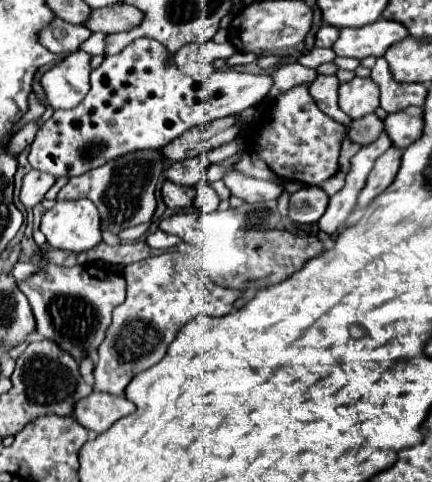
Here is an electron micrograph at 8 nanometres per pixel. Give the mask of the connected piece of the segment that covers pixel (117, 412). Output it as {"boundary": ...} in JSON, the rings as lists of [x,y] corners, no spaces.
{"boundary":[[[92,392],[74,404],[74,418],[86,430],[94,434],[106,432],[116,420],[132,414],[136,406],[120,396],[110,396],[106,392]]]}

